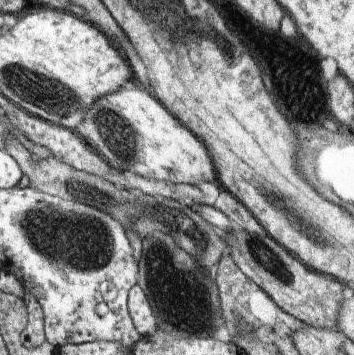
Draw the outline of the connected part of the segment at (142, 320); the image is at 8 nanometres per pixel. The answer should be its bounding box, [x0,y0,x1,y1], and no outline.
[127,283,158,337]

